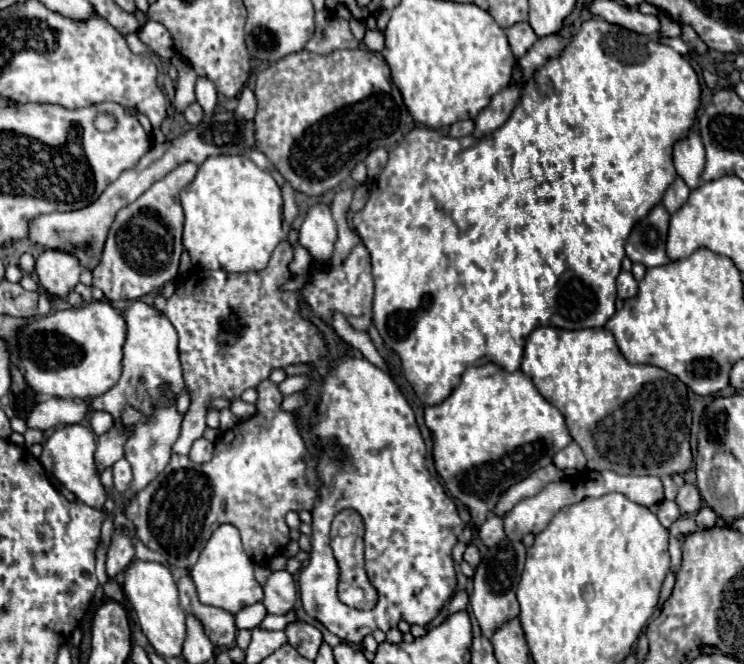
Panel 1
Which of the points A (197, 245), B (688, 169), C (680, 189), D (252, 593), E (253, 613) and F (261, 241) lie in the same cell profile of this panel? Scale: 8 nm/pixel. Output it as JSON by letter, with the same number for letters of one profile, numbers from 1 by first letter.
{"A":1,"B":2,"C":3,"D":4,"E":5,"F":1}

